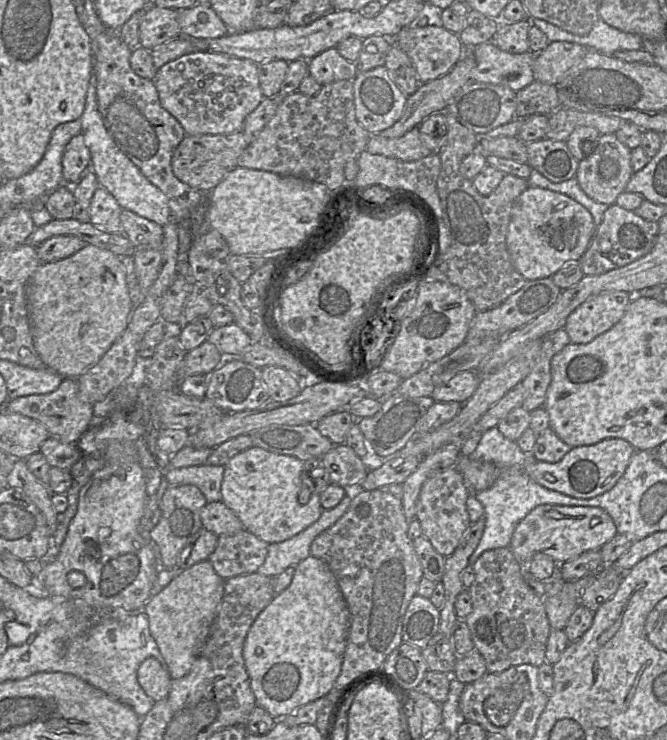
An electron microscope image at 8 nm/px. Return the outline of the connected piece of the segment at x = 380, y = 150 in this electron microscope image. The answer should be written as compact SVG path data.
M418 126L398 138L386 138L379 133L371 134L366 151L403 161L415 161L432 153L423 144Z

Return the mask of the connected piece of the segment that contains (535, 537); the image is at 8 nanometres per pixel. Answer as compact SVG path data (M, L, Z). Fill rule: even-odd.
M544 504L534 508L518 523L509 548L524 565L538 553L546 554L562 564L584 552L600 549L616 535L613 519L599 507Z

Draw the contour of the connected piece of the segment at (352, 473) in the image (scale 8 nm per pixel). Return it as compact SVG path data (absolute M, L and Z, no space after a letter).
M347 444L334 445L321 457L328 483L338 486L359 484L367 475L364 461Z

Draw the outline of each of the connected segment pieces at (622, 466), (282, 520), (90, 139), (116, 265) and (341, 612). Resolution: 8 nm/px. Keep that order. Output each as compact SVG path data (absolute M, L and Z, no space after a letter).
M607 438L594 445L571 448L556 463L532 461L525 467L528 476L543 487L570 497L589 499L599 496L611 488L625 473L636 449L621 438Z
M252 446L233 456L224 466L221 494L223 503L239 517L244 528L268 544L287 540L316 522L323 508L320 495L313 491L310 500L301 504L298 500L302 488L304 461L290 455L282 455Z
M93 72L90 77L86 94L85 109L80 117L81 134L84 143L90 151L92 170L100 187L105 188L114 196L119 205L140 217L164 226L171 220L171 210L167 197L153 185L138 169L138 167L120 150L106 130L100 112L98 110L96 82Z
M91 244L62 260L42 263L27 283L26 300L34 348L46 366L63 378L77 378L96 365L127 328L133 312L124 260Z
M309 555L295 566L290 585L274 595L247 632L243 658L256 705L279 720L332 691L341 672L350 622L351 613L334 573L322 559Z

